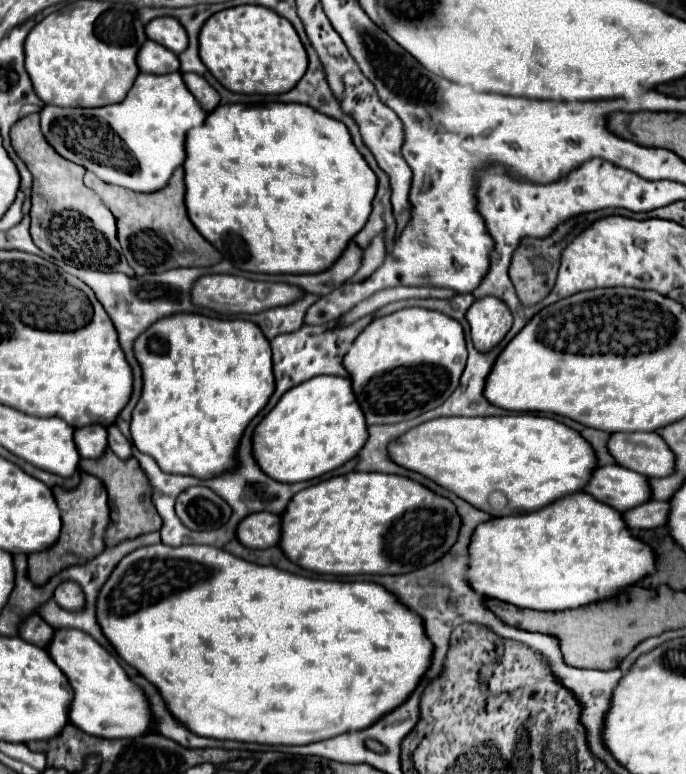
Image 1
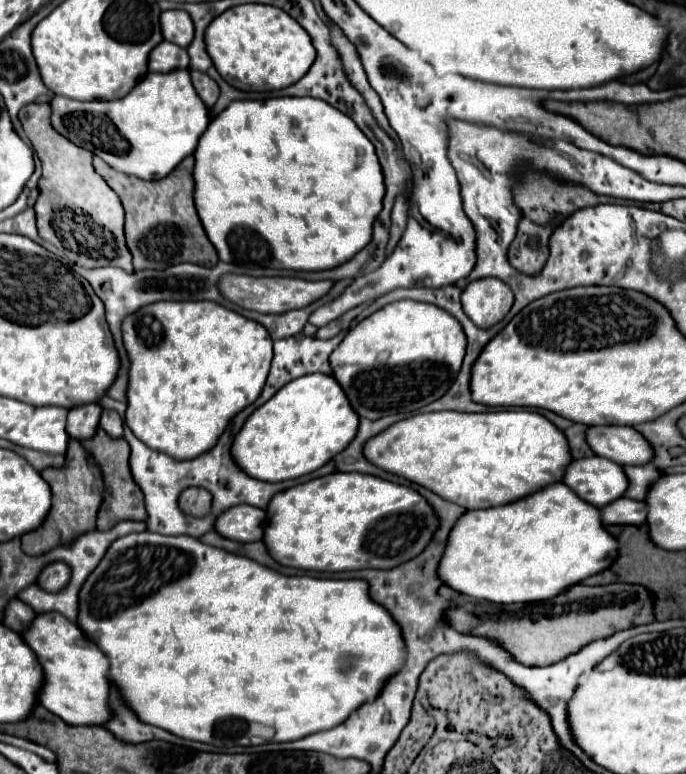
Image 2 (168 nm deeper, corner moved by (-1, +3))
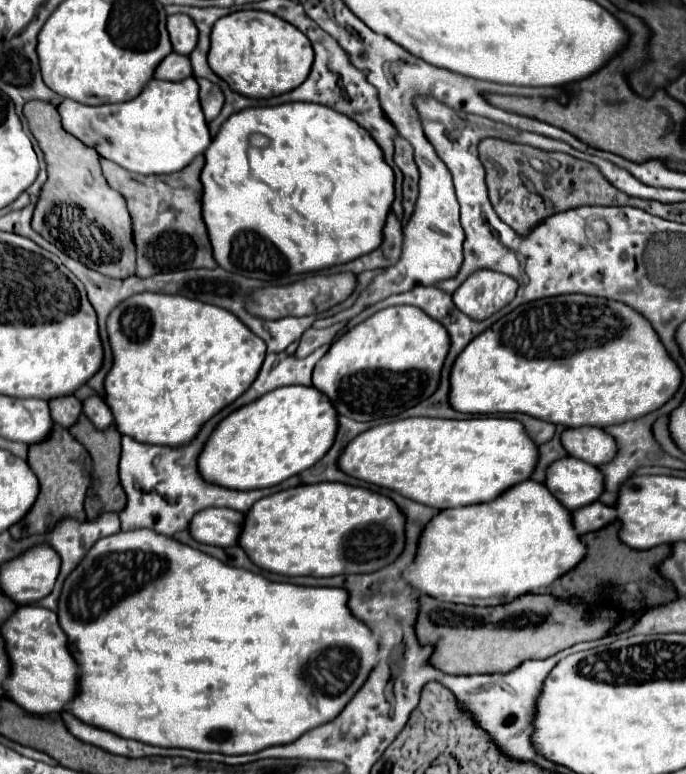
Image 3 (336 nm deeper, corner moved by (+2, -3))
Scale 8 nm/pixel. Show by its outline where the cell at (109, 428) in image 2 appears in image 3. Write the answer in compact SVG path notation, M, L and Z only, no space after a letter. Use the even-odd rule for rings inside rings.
M91 395L83 401L83 413L93 421L97 429L107 429L113 425L113 415L107 403L99 395Z

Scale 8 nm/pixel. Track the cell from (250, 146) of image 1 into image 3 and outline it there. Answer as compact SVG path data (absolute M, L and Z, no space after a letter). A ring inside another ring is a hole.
M283 103L277 107L251 107L251 109L233 113L223 123L217 137L205 151L205 167L201 173L201 183L203 183L203 219L207 225L207 231L209 231L215 261L231 273L239 273L239 275L261 279L261 281L271 281L281 275L299 275L299 273L309 273L309 271L321 271L327 267L349 263L365 253L375 251L383 239L385 219L387 219L387 213L395 199L395 173L385 163L385 157L381 155L381 147L377 147L375 139L361 125L353 123L347 115L341 115L329 107L321 107L315 103ZM255 133L265 135L269 139L269 145L253 147L249 143L249 139Z

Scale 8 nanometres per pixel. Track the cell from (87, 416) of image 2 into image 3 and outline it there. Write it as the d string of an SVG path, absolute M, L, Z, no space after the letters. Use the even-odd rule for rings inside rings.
M65 395L61 399L51 399L49 411L51 411L55 423L59 423L63 427L71 427L77 421L77 417L81 415L81 401L73 395Z

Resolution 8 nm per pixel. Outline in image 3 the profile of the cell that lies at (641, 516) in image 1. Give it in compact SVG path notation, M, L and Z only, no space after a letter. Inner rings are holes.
M595 501L595 503L589 503L585 507L571 511L571 519L573 519L575 529L583 535L589 531L597 531L597 529L605 527L607 523L615 521L617 513L615 513L615 507L607 507L599 501Z

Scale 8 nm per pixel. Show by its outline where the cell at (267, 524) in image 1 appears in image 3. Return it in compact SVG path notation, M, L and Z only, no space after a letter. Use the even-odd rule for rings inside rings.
M211 507L209 511L199 511L193 517L193 523L189 523L189 533L199 543L229 547L237 545L241 523L243 513L233 509Z

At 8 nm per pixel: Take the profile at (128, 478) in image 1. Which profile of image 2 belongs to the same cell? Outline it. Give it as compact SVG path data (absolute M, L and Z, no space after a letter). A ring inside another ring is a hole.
M98 429L98 433L92 439L82 441L84 449L88 449L92 453L92 457L96 459L96 463L102 469L104 475L104 501L98 513L98 531L108 531L112 529L116 523L120 521L146 521L146 507L144 507L144 493L142 489L136 485L132 473L130 473L130 447L124 439L112 439L110 435L106 435L102 429Z

